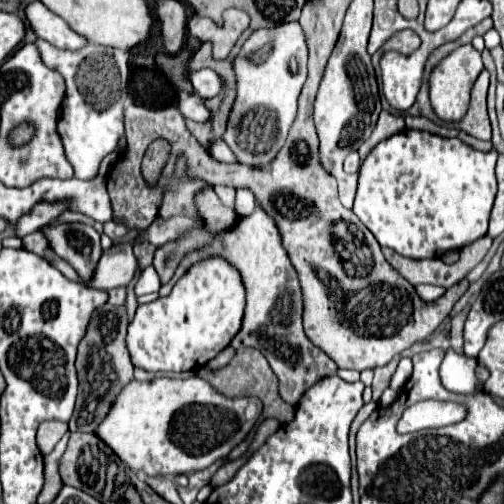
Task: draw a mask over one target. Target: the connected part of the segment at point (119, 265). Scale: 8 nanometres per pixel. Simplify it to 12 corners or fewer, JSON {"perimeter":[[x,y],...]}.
{"perimeter":[[133,242],[105,250],[87,286],[127,286],[139,270]]}

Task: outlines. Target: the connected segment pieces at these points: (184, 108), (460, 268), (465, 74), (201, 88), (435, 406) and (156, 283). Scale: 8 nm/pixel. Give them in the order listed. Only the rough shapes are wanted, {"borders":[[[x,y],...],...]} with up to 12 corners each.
{"borders":[[[197,94],[181,96],[179,110],[193,122],[209,122],[213,112]],[[491,238],[471,244],[459,262],[413,260],[383,248],[387,262],[413,286],[449,288],[485,258]],[[473,44],[459,46],[429,78],[441,120],[465,116],[483,69]],[[211,68],[189,74],[201,98],[221,92],[221,76]],[[425,400],[403,412],[397,430],[409,434],[462,421],[464,405]],[[153,266],[141,270],[135,294],[159,292],[161,278]]]}

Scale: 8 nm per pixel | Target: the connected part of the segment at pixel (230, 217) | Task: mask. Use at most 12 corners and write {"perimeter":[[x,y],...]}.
{"perimeter":[[213,189],[195,194],[207,226],[221,230],[235,214],[225,208]]}

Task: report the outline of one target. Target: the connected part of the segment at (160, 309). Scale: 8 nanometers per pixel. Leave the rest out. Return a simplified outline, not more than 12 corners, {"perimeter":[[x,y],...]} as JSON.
{"perimeter":[[223,256],[141,304],[131,364],[189,372],[241,330],[245,284]]}

